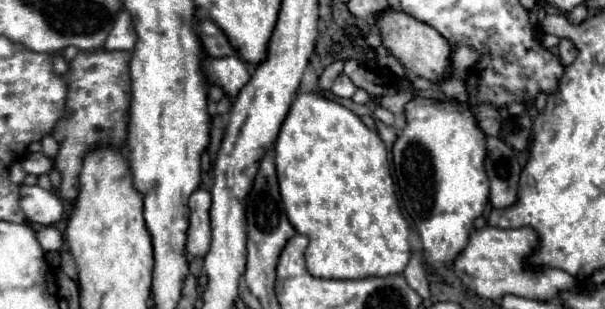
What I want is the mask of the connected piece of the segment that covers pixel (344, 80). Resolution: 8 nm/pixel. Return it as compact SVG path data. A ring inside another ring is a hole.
M339 73L337 79L335 79L333 85L331 85L331 93L337 95L337 97L353 97L355 91L357 91L355 83L353 83L345 73Z

